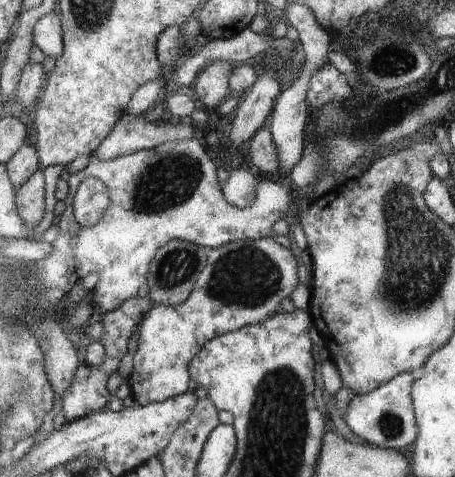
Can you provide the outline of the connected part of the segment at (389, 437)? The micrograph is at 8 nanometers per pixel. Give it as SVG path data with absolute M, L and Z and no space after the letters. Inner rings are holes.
M408 371L394 375L388 383L380 385L364 395L354 395L348 402L344 423L350 431L369 446L398 450L410 448L416 439L416 423L410 397L413 379Z

